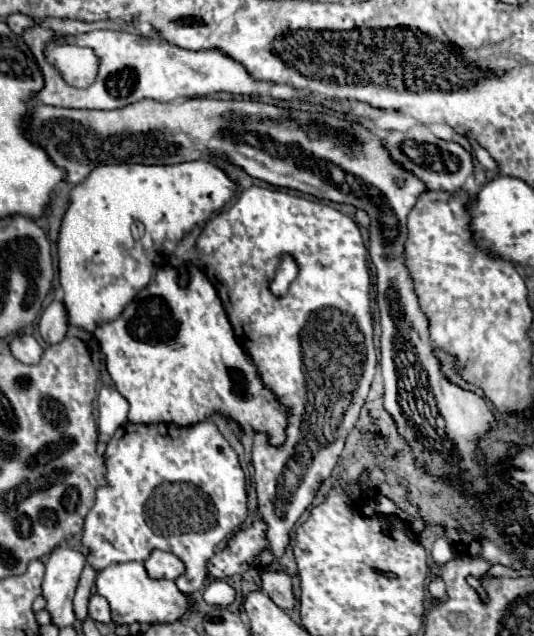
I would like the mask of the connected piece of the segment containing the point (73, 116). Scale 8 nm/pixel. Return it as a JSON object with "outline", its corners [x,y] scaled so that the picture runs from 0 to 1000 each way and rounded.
{"outline":[[[367,153],[367,156],[345,156],[345,159],[326,159],[326,162],[296,162],[296,159],[285,159],[285,156],[270,156],[270,159],[258,159],[258,162],[247,162],[232,171],[213,171],[213,175],[154,175],[154,171],[120,171],[120,168],[94,168],[94,165],[67,165],[60,171],[60,184],[52,184],[52,200],[49,200],[49,212],[52,219],[64,225],[64,228],[75,228],[90,237],[94,250],[124,266],[124,285],[131,288],[154,288],[165,272],[172,266],[180,266],[184,259],[221,259],[221,256],[262,256],[262,259],[326,259],[326,256],[345,256],[345,253],[371,253],[371,250],[386,250],[386,247],[416,247],[423,250],[427,256],[449,263],[453,269],[461,269],[468,278],[476,281],[487,281],[494,288],[506,288],[513,294],[532,294],[532,297],[551,297],[551,300],[562,300],[562,303],[577,303],[577,307],[588,307],[596,313],[607,313],[607,316],[622,316],[622,319],[648,319],[648,322],[659,322],[667,329],[678,329],[689,335],[693,341],[693,404],[697,404],[697,414],[704,417],[704,473],[708,473],[708,483],[712,483],[712,511],[715,511],[715,590],[719,590],[719,605],[723,605],[723,624],[719,624],[719,640],[723,646],[730,649],[730,656],[738,659],[742,665],[742,675],[745,681],[760,690],[764,703],[768,703],[768,712],[775,719],[775,728],[779,734],[790,734],[798,737],[798,744],[820,750],[820,753],[839,753],[839,756],[861,756],[865,759],[865,778],[876,778],[876,781],[891,781],[899,785],[899,810],[910,810],[914,807],[914,797],[918,797],[918,788],[914,778],[921,775],[921,763],[918,756],[910,756],[910,731],[906,731],[906,715],[899,712],[899,693],[906,690],[906,684],[921,675],[929,656],[925,649],[918,649],[918,643],[910,640],[906,627],[895,624],[891,618],[884,615],[869,615],[854,605],[846,605],[839,596],[831,596],[831,590],[824,586],[824,571],[820,564],[809,558],[809,539],[805,539],[805,530],[801,530],[801,502],[794,498],[794,492],[787,489],[783,483],[783,470],[779,470],[779,461],[772,454],[772,436],[757,417],[757,379],[760,379],[760,341],[764,335],[772,332],[772,325],[779,322],[779,313],[798,300],[798,291],[775,275],[775,272],[764,272],[753,259],[742,259],[742,253],[734,253],[730,241],[719,234],[719,222],[700,212],[697,206],[689,206],[685,200],[678,200],[674,193],[667,190],[648,190],[648,187],[633,187],[625,181],[610,181],[610,178],[577,178],[577,175],[547,175],[547,171],[528,171],[528,168],[517,168],[517,165],[502,165],[502,162],[491,162],[491,159],[472,159],[472,156],[449,156],[449,159],[412,159],[412,156],[393,156],[393,153]]]}

